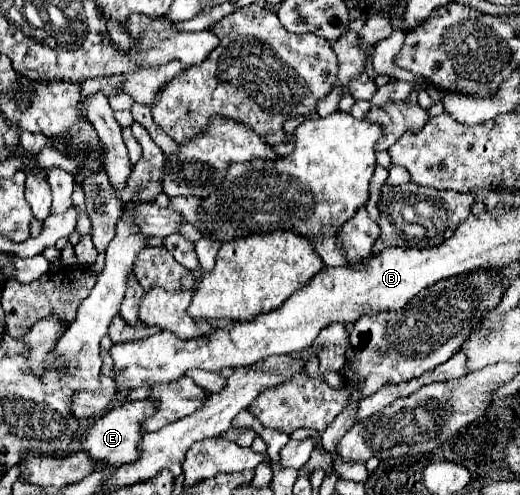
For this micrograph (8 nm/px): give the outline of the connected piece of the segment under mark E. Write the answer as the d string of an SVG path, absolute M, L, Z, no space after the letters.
M141 399L141 401L127 401L115 409L111 409L107 415L103 415L101 419L95 419L89 429L87 429L87 437L83 443L83 449L93 457L93 459L101 459L105 463L129 463L129 461L137 461L137 453L139 451L139 443L141 437L145 433L145 429L141 427L141 423L149 417L153 417L155 411L155 403L151 399Z

